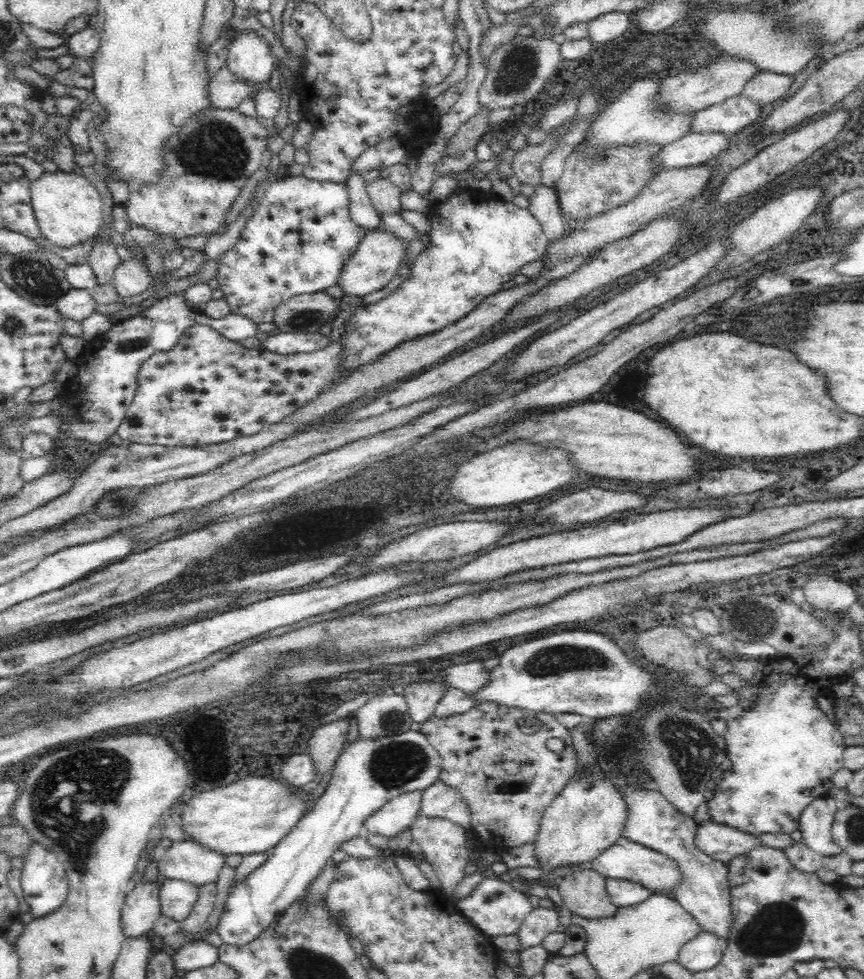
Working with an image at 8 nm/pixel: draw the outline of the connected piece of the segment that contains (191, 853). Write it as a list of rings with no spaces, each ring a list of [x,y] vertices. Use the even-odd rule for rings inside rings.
[[[191,839],[174,842],[160,860],[158,860],[158,870],[166,879],[185,880],[186,882],[197,885],[214,884],[217,881],[218,874],[224,866],[227,866],[225,855],[202,846]]]

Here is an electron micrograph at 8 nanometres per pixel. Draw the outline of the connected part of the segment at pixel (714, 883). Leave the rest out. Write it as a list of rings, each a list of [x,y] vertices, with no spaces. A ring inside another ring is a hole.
[[[607,771],[608,778],[614,778],[614,785],[624,795],[628,805],[628,820],[622,837],[634,843],[643,844],[662,854],[667,854],[679,866],[683,879],[682,884],[672,892],[672,898],[698,923],[700,930],[722,937],[727,942],[731,935],[733,923],[732,893],[728,865],[721,860],[714,860],[696,845],[699,824],[692,818],[681,814],[674,805],[662,797],[655,789],[642,790],[626,784],[625,778],[613,776]]]

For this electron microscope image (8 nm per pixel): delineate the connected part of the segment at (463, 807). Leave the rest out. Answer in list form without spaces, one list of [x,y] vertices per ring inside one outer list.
[[[440,780],[425,789],[417,817],[446,818],[464,829],[470,825],[470,816],[466,802],[460,797],[458,790],[449,788]]]

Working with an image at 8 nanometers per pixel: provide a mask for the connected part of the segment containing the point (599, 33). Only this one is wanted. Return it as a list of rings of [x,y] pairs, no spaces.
[[[606,12],[588,23],[589,39],[604,44],[620,38],[630,26],[629,12]]]

